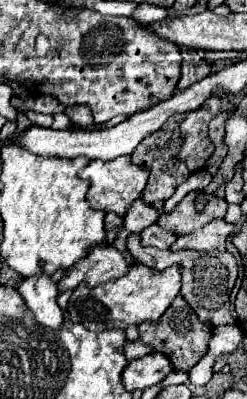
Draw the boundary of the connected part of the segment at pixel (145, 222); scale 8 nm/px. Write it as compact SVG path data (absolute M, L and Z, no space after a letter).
M137 200L137 204L133 204L133 208L125 214L123 218L123 226L117 232L117 238L113 245L120 251L127 251L126 239L131 236L131 232L141 232L143 228L151 226L153 222L157 222L157 212L151 206L145 206L143 200Z

